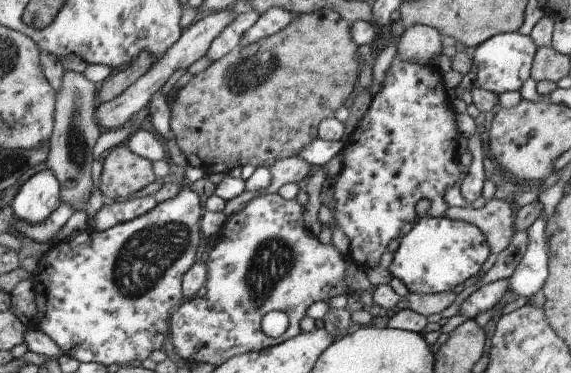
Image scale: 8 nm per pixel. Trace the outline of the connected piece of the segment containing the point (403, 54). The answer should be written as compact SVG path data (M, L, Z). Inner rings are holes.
M417 24L407 27L397 41L397 59L417 65L431 63L441 55L441 35L433 27Z

